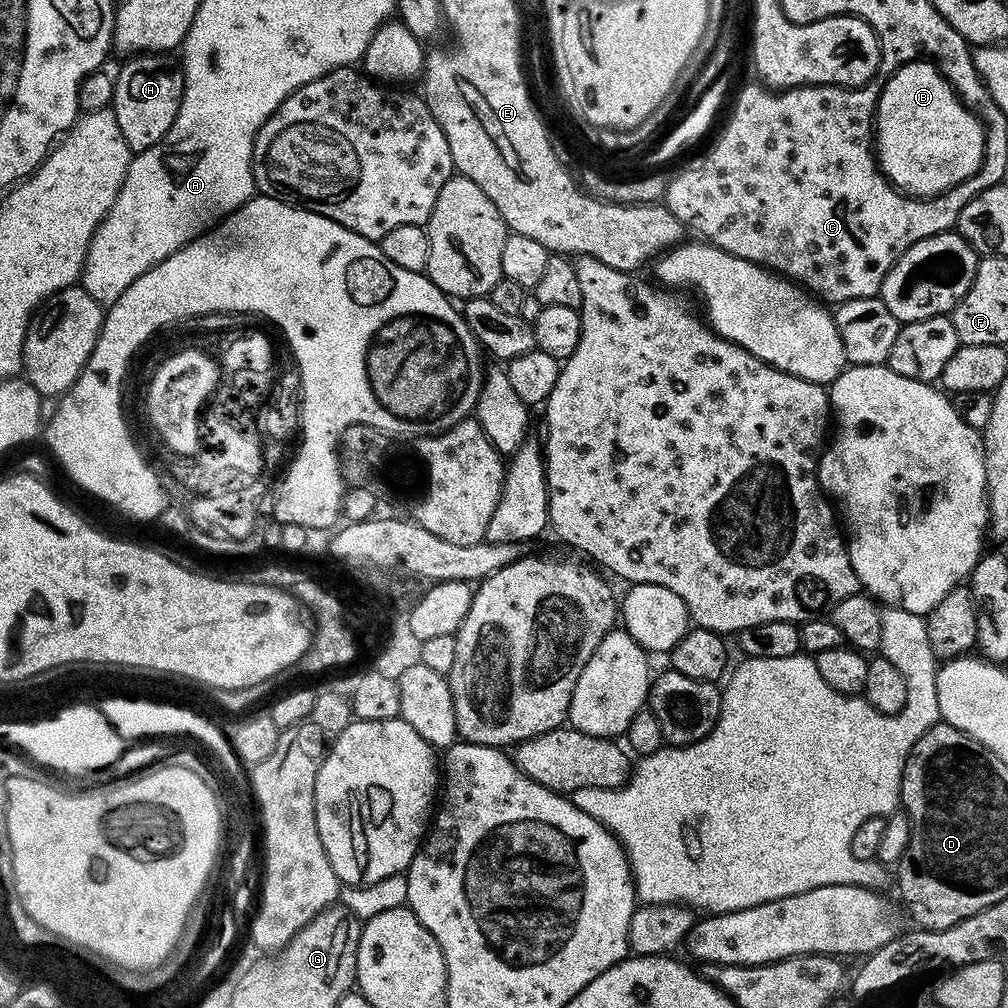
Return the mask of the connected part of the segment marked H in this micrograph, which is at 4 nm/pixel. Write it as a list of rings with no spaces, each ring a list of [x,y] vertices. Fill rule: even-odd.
[[[158,52],[136,54],[125,59],[128,61],[121,66],[120,73],[115,73],[110,107],[118,118],[118,127],[122,130],[122,138],[126,138],[126,146],[133,154],[150,150],[150,146],[162,142],[162,138],[168,133],[170,126],[174,126],[174,118],[178,114],[184,93],[184,82],[178,82],[178,80],[184,80],[184,73],[181,65],[177,61],[175,64],[171,60],[172,58],[171,55]]]

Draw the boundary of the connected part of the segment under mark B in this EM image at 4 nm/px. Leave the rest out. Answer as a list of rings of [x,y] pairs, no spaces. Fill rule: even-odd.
[[[922,64],[902,66],[896,68],[890,80],[882,80],[882,114],[874,116],[872,156],[884,176],[900,194],[906,194],[908,200],[918,204],[932,204],[934,200],[962,190],[962,186],[972,182],[986,164],[984,148],[990,134],[992,124],[988,122],[988,118],[966,102],[956,86],[956,80],[940,72],[940,68],[930,68]],[[940,128],[944,132],[952,132],[953,140],[932,140],[939,134]]]

